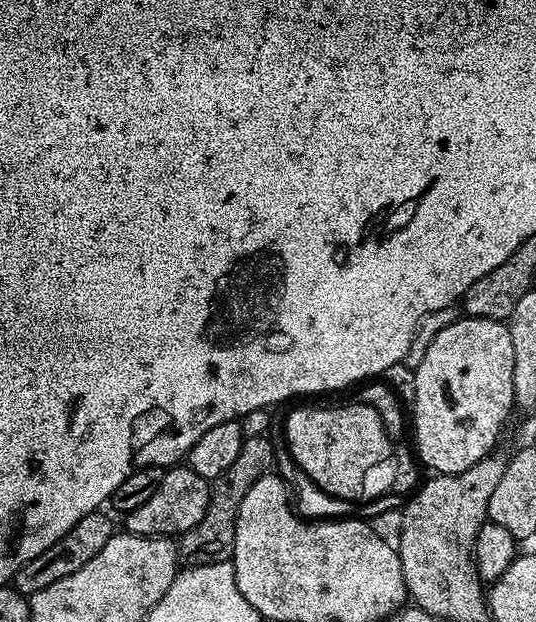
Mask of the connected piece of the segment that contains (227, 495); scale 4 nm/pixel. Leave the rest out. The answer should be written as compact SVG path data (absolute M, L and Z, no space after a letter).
M245 435L242 450L238 450L238 459L227 468L216 480L211 481L212 493L210 506L206 506L206 514L202 514L202 522L185 532L178 540L178 556L185 565L213 564L232 559L238 510L242 506L242 498L246 498L250 486L258 482L258 478L269 475L273 471L273 448L267 435Z

